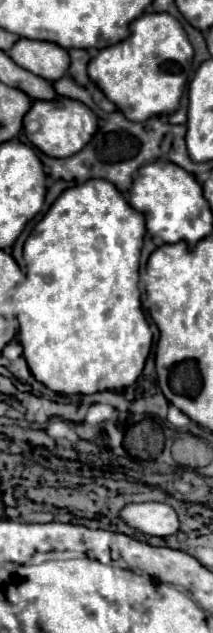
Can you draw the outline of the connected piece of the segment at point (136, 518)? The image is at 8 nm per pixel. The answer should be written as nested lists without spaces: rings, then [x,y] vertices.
[[[130,503],[118,515],[128,527],[144,535],[168,537],[178,531],[178,515],[166,503]]]

